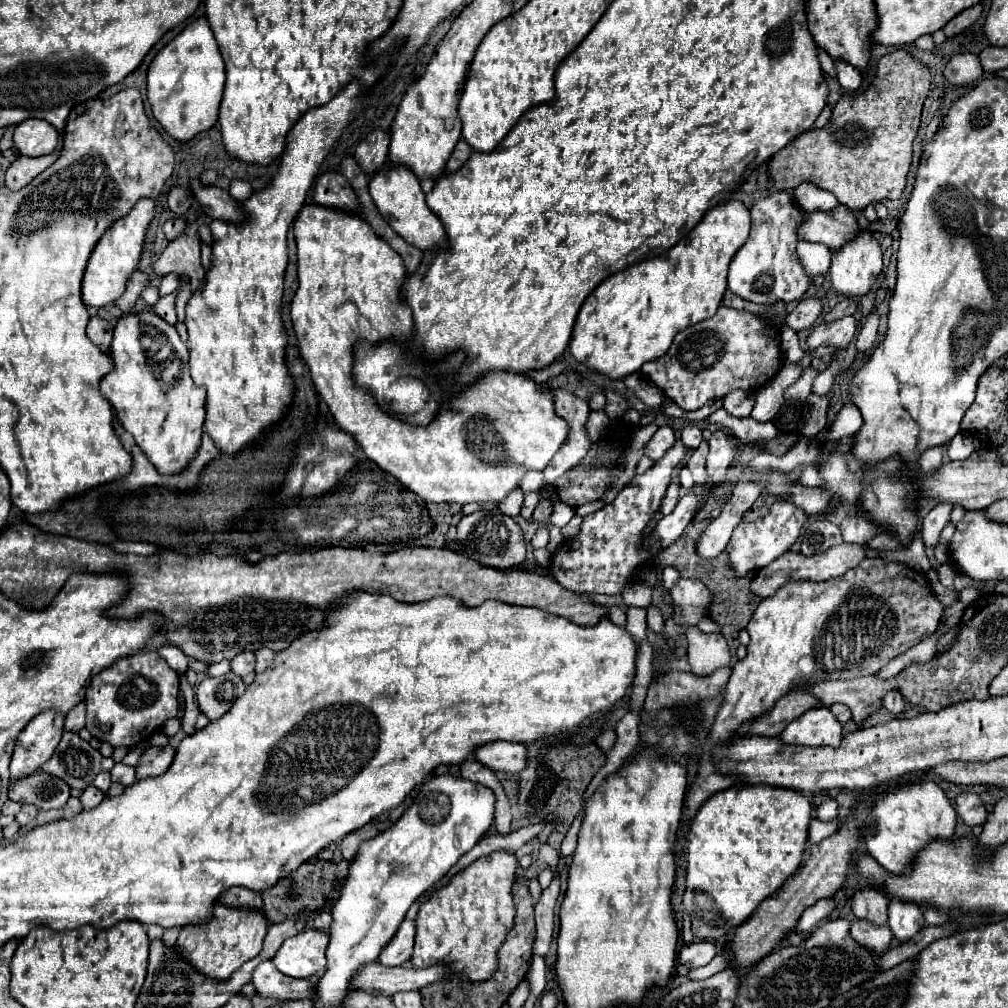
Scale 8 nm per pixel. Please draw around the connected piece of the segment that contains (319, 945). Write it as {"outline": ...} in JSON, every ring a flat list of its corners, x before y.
{"outline":[[306,928,298,936,284,940,274,954,274,966,292,978,310,978,326,970,328,932]]}

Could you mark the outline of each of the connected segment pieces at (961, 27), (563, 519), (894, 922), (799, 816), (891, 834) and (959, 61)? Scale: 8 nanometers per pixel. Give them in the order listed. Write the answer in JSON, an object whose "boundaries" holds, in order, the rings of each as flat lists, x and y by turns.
{"boundaries":[[[976,4,976,6,972,6,972,8,964,10,962,14,958,14,956,18,952,18,952,20,944,26,944,34,946,34,948,38,950,38,950,36,958,36,958,34,962,34,964,30,968,30,968,28,980,18,982,10,984,10,982,4]],[[545,491,545,493,548,493,547,496,549,500,551,501,553,512,551,515,550,522,552,524,557,525,558,527,562,528,565,526,571,518,574,516,574,510,572,507,562,504,561,502,558,502,558,500,554,500,554,492,553,491]],[[890,900,888,924,896,940,910,940,924,926,922,908,918,904,906,904,904,900]],[[742,784,732,786,702,804,688,834,688,870,684,892,684,910,690,916,692,934,696,938,718,940,726,936,732,928,744,924,752,916,754,908,766,900,766,896,778,892,778,888,782,888,782,884,796,874,802,864,802,854,808,848,810,812,810,802,800,792,788,788,766,788,760,784,754,784,754,788,742,788]],[[932,780,902,784,890,792,878,794,872,806,872,816,876,818,876,826,872,828,874,832,864,838,864,844,868,852,876,858,876,862,892,874,902,874,906,868,910,868,920,850,924,850,924,846,932,840,954,838,958,824,952,802,946,798,944,790]],[[956,54,944,70,946,80,950,80,952,84,970,84,978,80,982,74,984,70,976,54]]]}

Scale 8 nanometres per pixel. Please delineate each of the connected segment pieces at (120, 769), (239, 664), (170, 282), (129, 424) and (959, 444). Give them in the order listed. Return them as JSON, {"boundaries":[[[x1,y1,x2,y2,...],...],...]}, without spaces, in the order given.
{"boundaries":[[[114,764,114,768,110,770,110,776,114,782,122,784,122,786,130,786,136,782,136,770,134,766,126,766,126,764]],[[242,652,230,660,230,668,238,676,246,676,254,672,254,654,252,652]],[[173,273,164,276,159,286,160,297,162,298,175,291,179,286,179,281,180,281,179,277]],[[154,312,122,316,114,328,114,340,110,348,114,372,102,380,102,394,114,406,122,428,134,436,136,444,142,448,154,468,162,476,172,476,182,474,190,460,198,454,206,418,206,390,198,388,190,380,186,364,182,366,182,376,170,386,170,390,164,390,164,382,156,378,156,372,162,372,162,368,168,364,158,356,164,346,172,346,172,350,180,354,184,352,184,342,174,326,166,324]],[[960,432,960,434,950,442,950,448,948,448,950,460,966,460,972,452,974,452,972,436,968,436,968,434,964,434,964,432]]]}

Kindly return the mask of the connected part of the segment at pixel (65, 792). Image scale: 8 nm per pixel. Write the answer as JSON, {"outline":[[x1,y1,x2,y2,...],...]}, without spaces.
{"outline":[[36,770,30,776,12,780,8,798,20,804,34,804,40,810,52,810,64,808,66,800,70,798,70,788,64,780]]}

